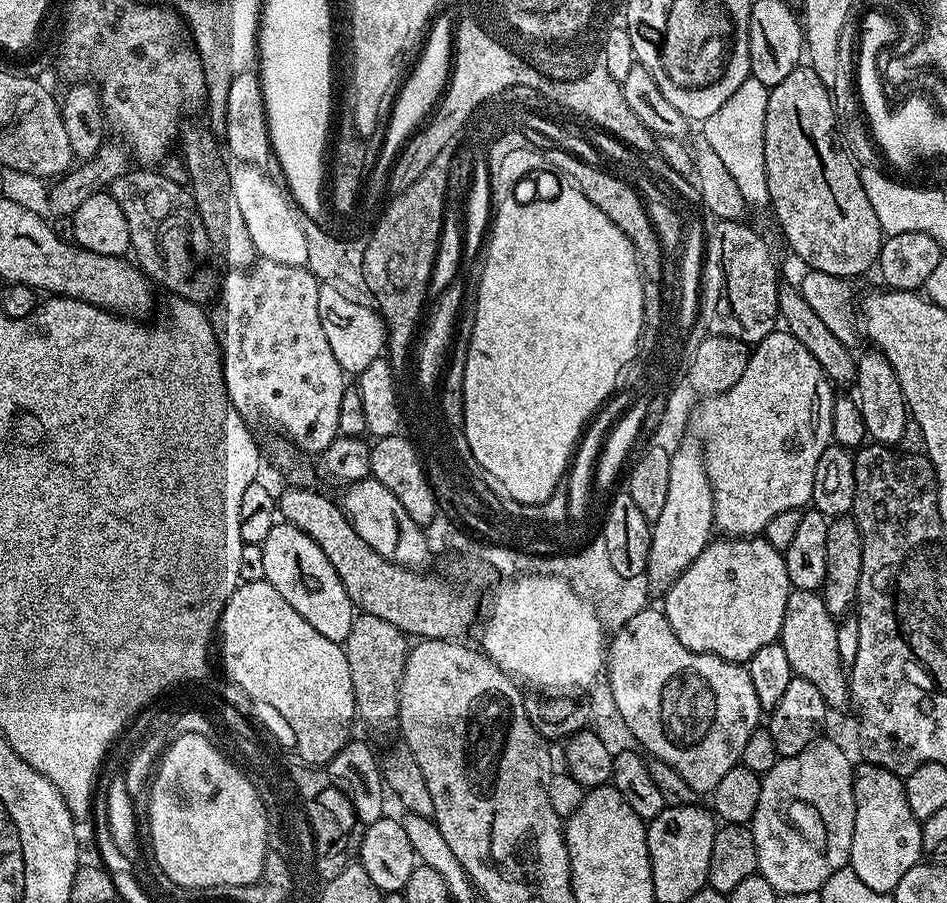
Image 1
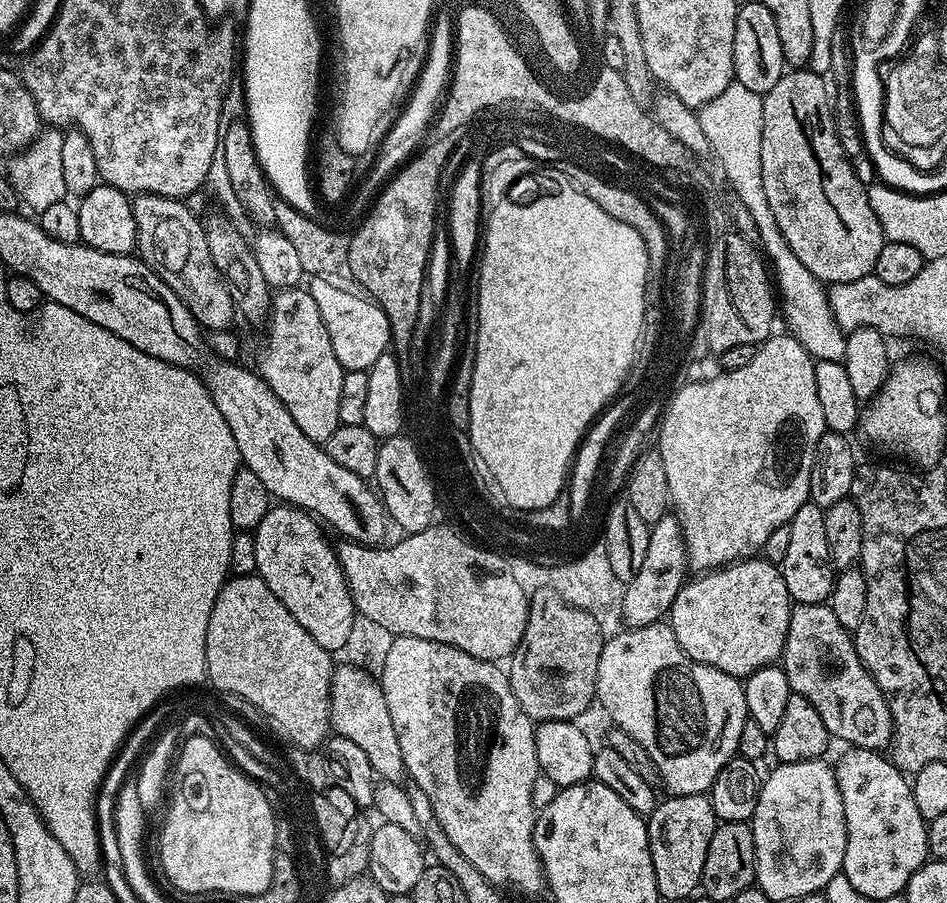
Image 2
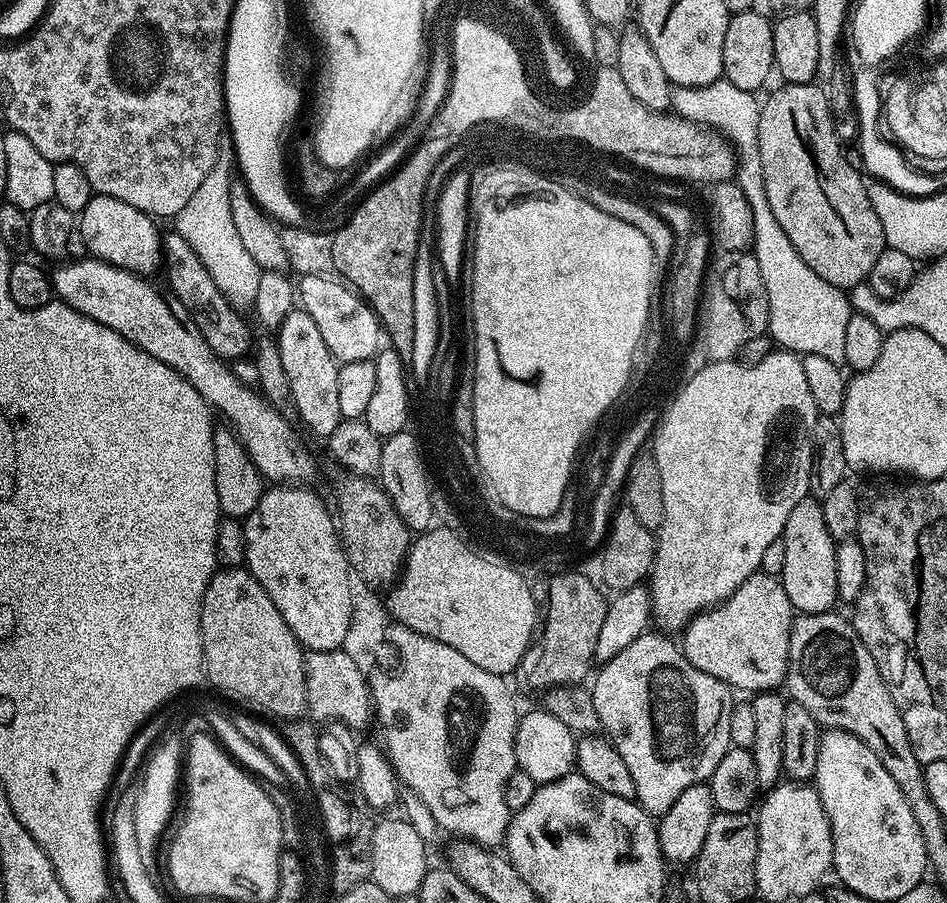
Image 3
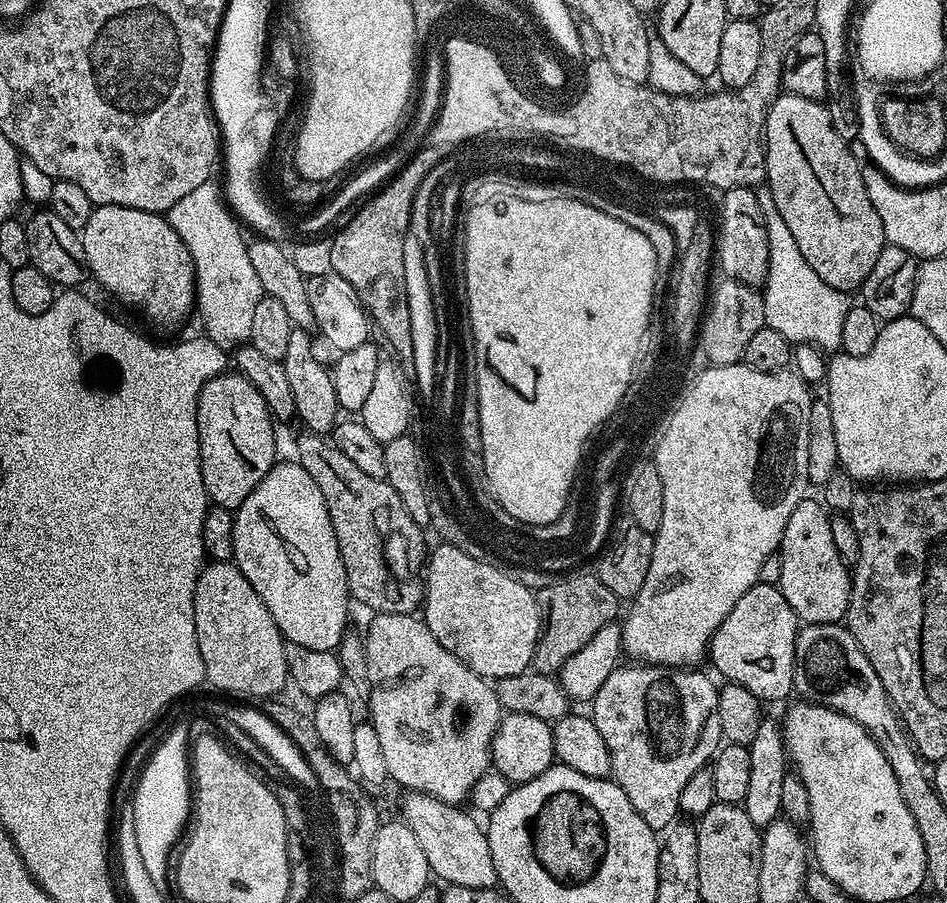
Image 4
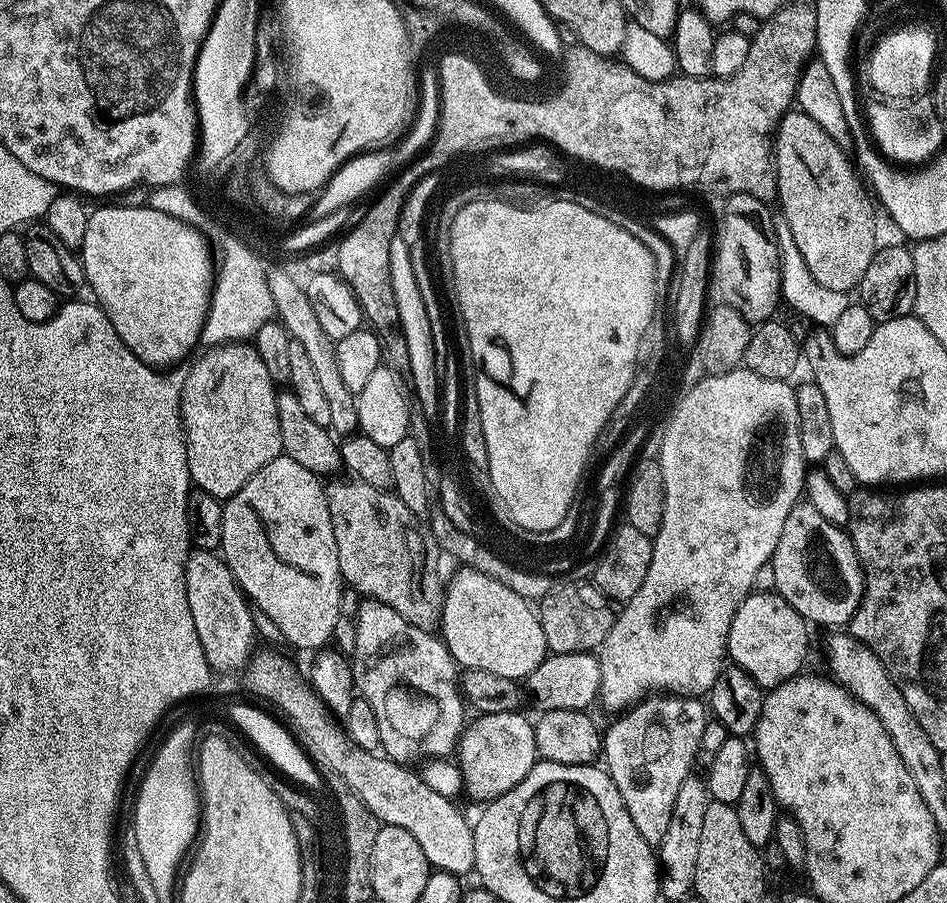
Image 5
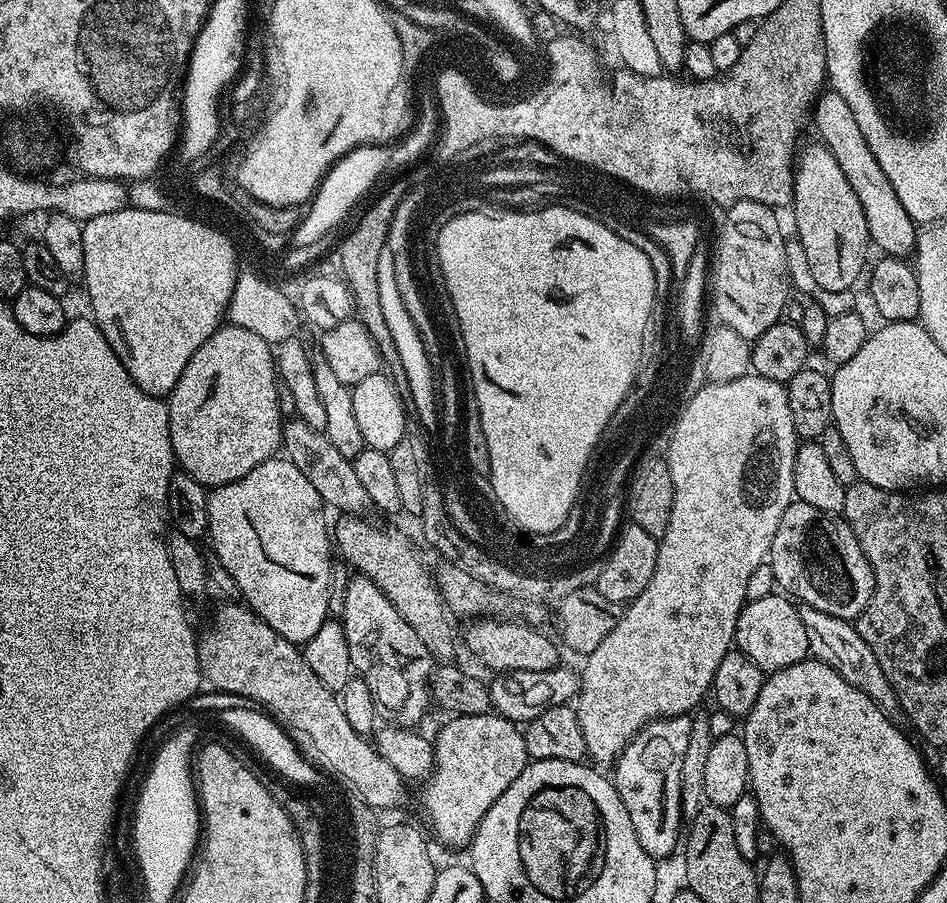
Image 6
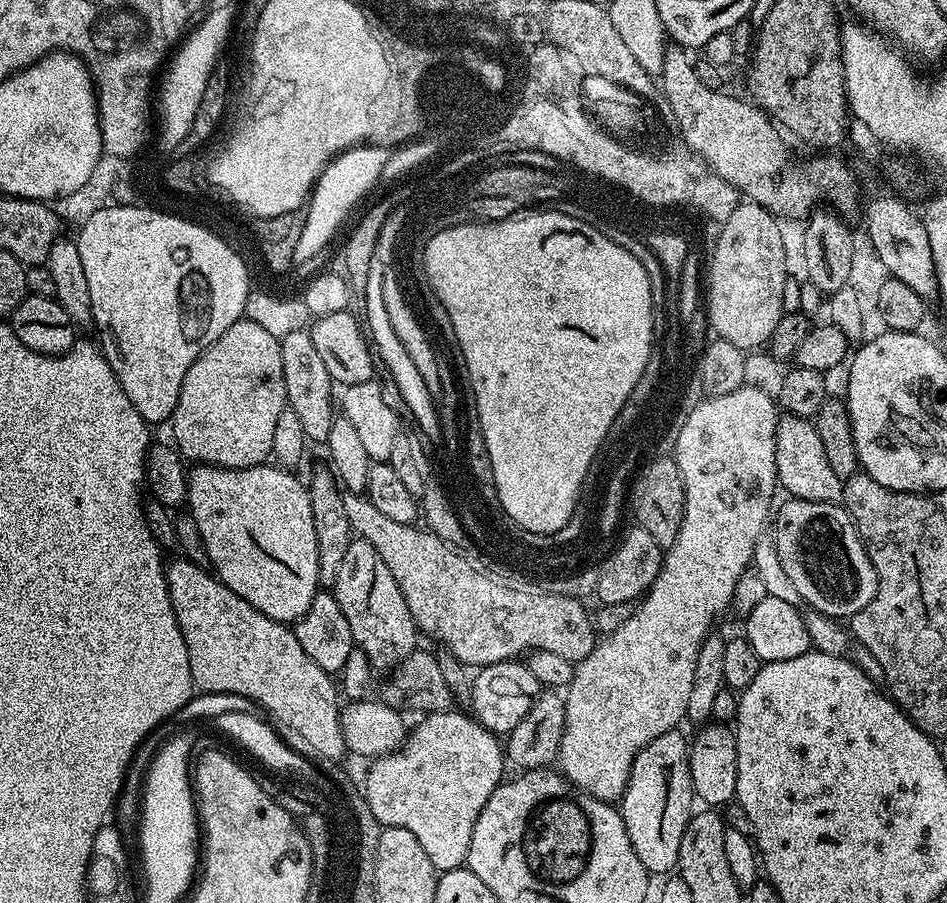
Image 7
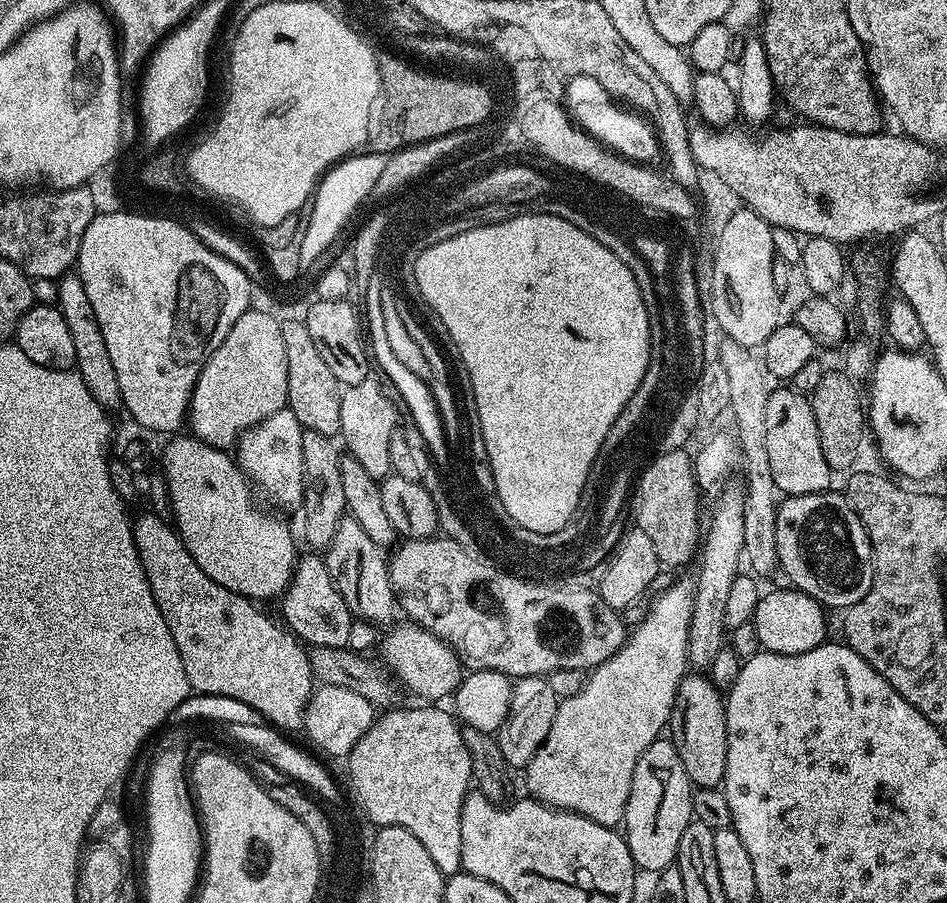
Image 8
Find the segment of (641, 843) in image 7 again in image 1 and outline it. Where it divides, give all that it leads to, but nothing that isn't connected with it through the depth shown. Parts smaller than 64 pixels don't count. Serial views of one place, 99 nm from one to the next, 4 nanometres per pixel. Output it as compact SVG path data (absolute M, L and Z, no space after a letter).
M647 606L639 610L614 632L610 640L610 667L606 672L606 683L613 691L614 703L623 722L630 728L635 743L649 757L673 767L699 794L712 793L723 776L740 764L742 750L750 734L754 734L754 730L762 724L762 709L758 694L754 694L754 682L750 682L747 667L682 646L682 642L678 642L678 634L670 630L670 622L659 607Z

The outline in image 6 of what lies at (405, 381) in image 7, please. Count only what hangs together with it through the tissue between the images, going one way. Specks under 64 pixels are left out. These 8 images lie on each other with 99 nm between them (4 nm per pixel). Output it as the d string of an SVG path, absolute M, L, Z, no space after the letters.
M381 274L378 278L378 294L382 298L382 306L378 309L379 315L384 315L384 321L382 321L383 327L386 329L386 336L387 339L390 341L390 348L391 351L394 353L396 351L396 360L395 363L400 367L402 370L406 370L406 382L408 383L408 391L406 393L407 399L410 401L412 399L412 404L416 407L416 412L420 415L420 420L422 423L425 424L428 428L436 428L438 424L438 385L434 377L432 377L432 367L430 366L430 358L426 358L426 346L422 346L422 338L418 334L418 330L414 330L414 322L410 318L410 313L406 310L406 302L402 302L402 294L398 294L398 282L396 281L396 277L391 274Z

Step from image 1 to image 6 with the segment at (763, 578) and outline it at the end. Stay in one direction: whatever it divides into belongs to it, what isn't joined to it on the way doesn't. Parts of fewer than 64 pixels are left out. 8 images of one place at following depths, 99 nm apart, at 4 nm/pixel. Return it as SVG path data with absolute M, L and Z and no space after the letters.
M784 594L747 601L738 614L734 644L746 654L746 658L750 658L750 662L754 662L754 666L758 666L766 674L777 672L786 666L794 666L810 656L806 626L802 626L802 618L798 618L797 605Z

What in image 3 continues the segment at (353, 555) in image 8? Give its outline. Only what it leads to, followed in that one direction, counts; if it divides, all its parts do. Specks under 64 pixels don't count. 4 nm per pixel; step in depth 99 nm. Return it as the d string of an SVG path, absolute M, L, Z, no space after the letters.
M393 623L387 629L387 643L392 644L396 651L396 656L400 659L400 665L393 672L380 672L376 670L371 673L370 685L371 696L374 705L374 720L380 723L380 728L384 731L382 747L388 753L388 760L394 766L396 776L399 777L403 787L414 791L426 806L430 808L441 829L445 833L453 832L451 835L456 838L473 840L475 844L480 844L484 848L493 850L499 849L504 843L504 833L508 830L510 811L507 800L504 797L504 790L508 779L517 772L516 755L514 754L514 738L516 737L516 726L518 723L518 711L516 712L516 700L512 697L512 692L508 689L508 680L498 674L490 674L490 670L482 670L482 666L474 666L474 662L467 660L463 654L458 654L458 650L453 650L451 646L446 646L434 638L426 638L406 626Z

